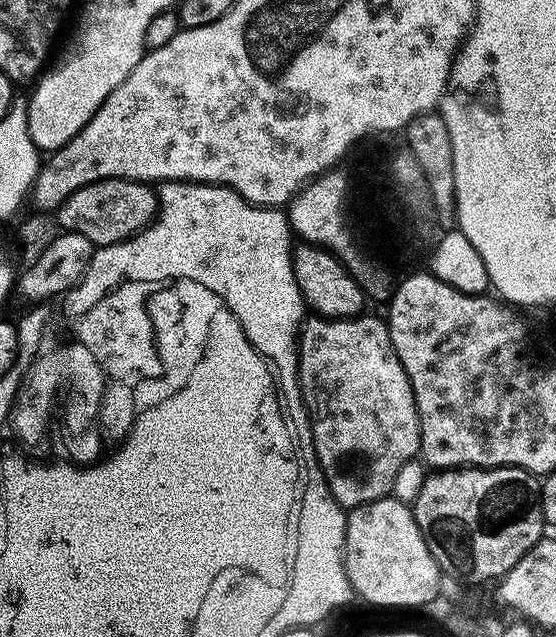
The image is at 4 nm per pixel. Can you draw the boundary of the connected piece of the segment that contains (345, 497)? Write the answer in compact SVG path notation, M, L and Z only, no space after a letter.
M316 314L310 315L302 323L299 333L299 351L297 353L297 382L301 386L301 398L305 401L305 411L309 414L309 423L313 430L313 440L319 459L323 464L323 474L326 475L326 482L330 494L338 501L345 510L352 510L370 504L376 500L386 499L401 472L401 467L408 462L412 456L416 457L421 451L421 427L417 417L415 406L415 394L411 390L411 382L403 370L403 362L399 362L399 354L395 354L395 346L391 346L391 334L389 325L384 319L377 316L360 314L345 319L329 319Z

